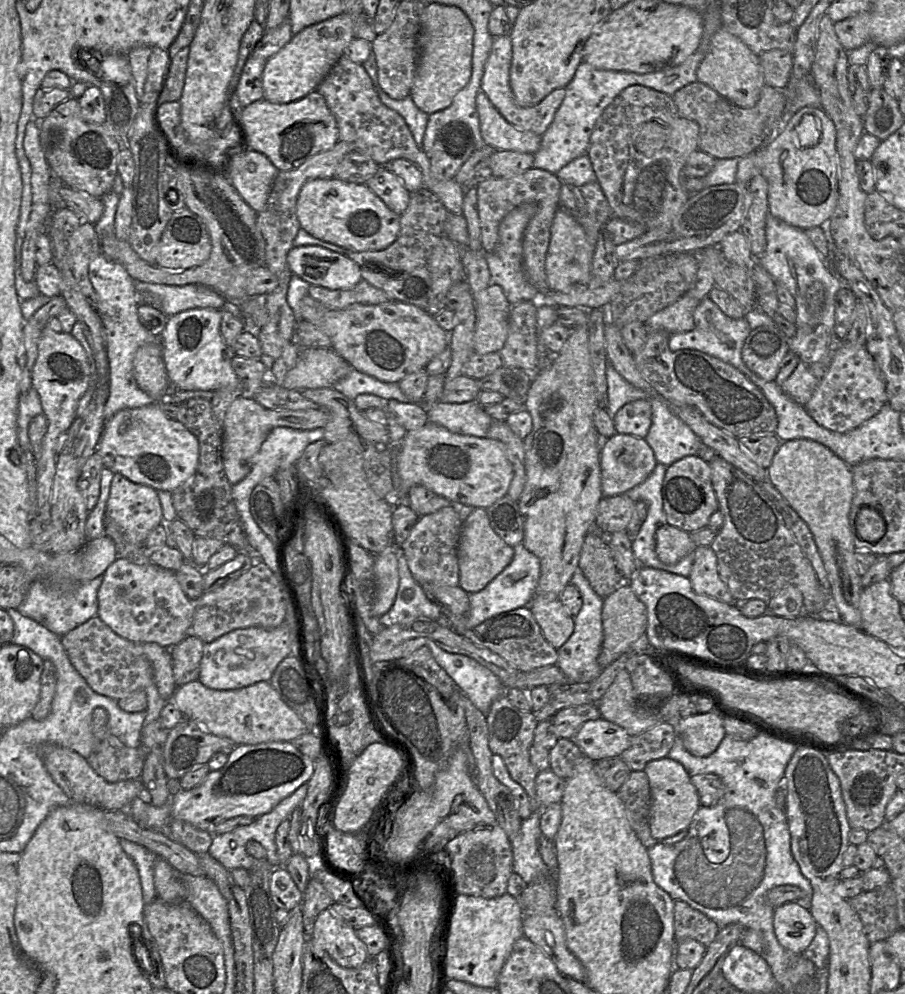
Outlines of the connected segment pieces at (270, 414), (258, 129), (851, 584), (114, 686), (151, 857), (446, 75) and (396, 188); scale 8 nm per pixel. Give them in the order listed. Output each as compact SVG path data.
M238 396L228 407L223 421L222 459L225 475L233 485L243 480L250 472L253 457L259 451L267 435L275 427L298 430L324 428L331 415L327 408L309 410L268 409L251 397Z
M317 90L285 104L264 99L255 101L243 108L240 121L246 131L246 146L265 155L279 171L297 169L311 157L332 149L339 141L336 119Z
M795 439L780 444L768 468L768 480L806 522L813 534L814 541L827 572L834 616L860 629L860 594L863 587L861 576L858 575L855 567L855 545L849 527L849 513L854 497L852 467L848 466L829 448L818 442L809 439Z
M97 616L62 636L61 641L71 664L94 692L119 701L143 690L147 695L144 727L160 718L166 701L157 690L152 665L141 647L143 643L122 638Z
M120 839L120 844L138 870L144 904L154 901L157 899L154 887L154 862L158 856L144 846L127 839Z
M427 4L421 15L418 48L418 66L410 95L421 111L431 115L449 107L470 80L474 49L473 25L456 6Z
M381 166L365 185L397 215L408 207L410 193L388 166Z

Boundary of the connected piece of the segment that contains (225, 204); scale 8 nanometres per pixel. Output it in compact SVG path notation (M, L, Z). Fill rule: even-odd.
M170 145L166 153L167 164L173 169L173 175L177 179L177 189L182 192L186 207L198 215L207 228L211 240L209 259L199 266L186 270L162 268L142 260L128 241L117 239L114 233L100 237L101 254L108 260L123 265L134 281L174 286L198 284L214 288L231 276L245 275L251 269L264 267L266 243L257 227L258 213L243 200L229 181L225 163L218 164L182 155Z

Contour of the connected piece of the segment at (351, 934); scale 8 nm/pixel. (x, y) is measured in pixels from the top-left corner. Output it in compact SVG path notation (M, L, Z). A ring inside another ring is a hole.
M329 908L318 915L311 937L314 944L317 944L343 968L359 968L369 959L366 946L358 938L356 930L345 923L341 918L335 916Z

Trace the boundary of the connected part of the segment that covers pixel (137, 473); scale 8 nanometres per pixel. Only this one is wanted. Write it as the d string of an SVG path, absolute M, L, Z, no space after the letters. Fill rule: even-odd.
M153 403L120 410L110 418L104 426L96 452L101 456L103 466L113 473L120 473L130 481L149 486L156 491L172 492L195 474L199 461L199 442L182 423L166 416Z

